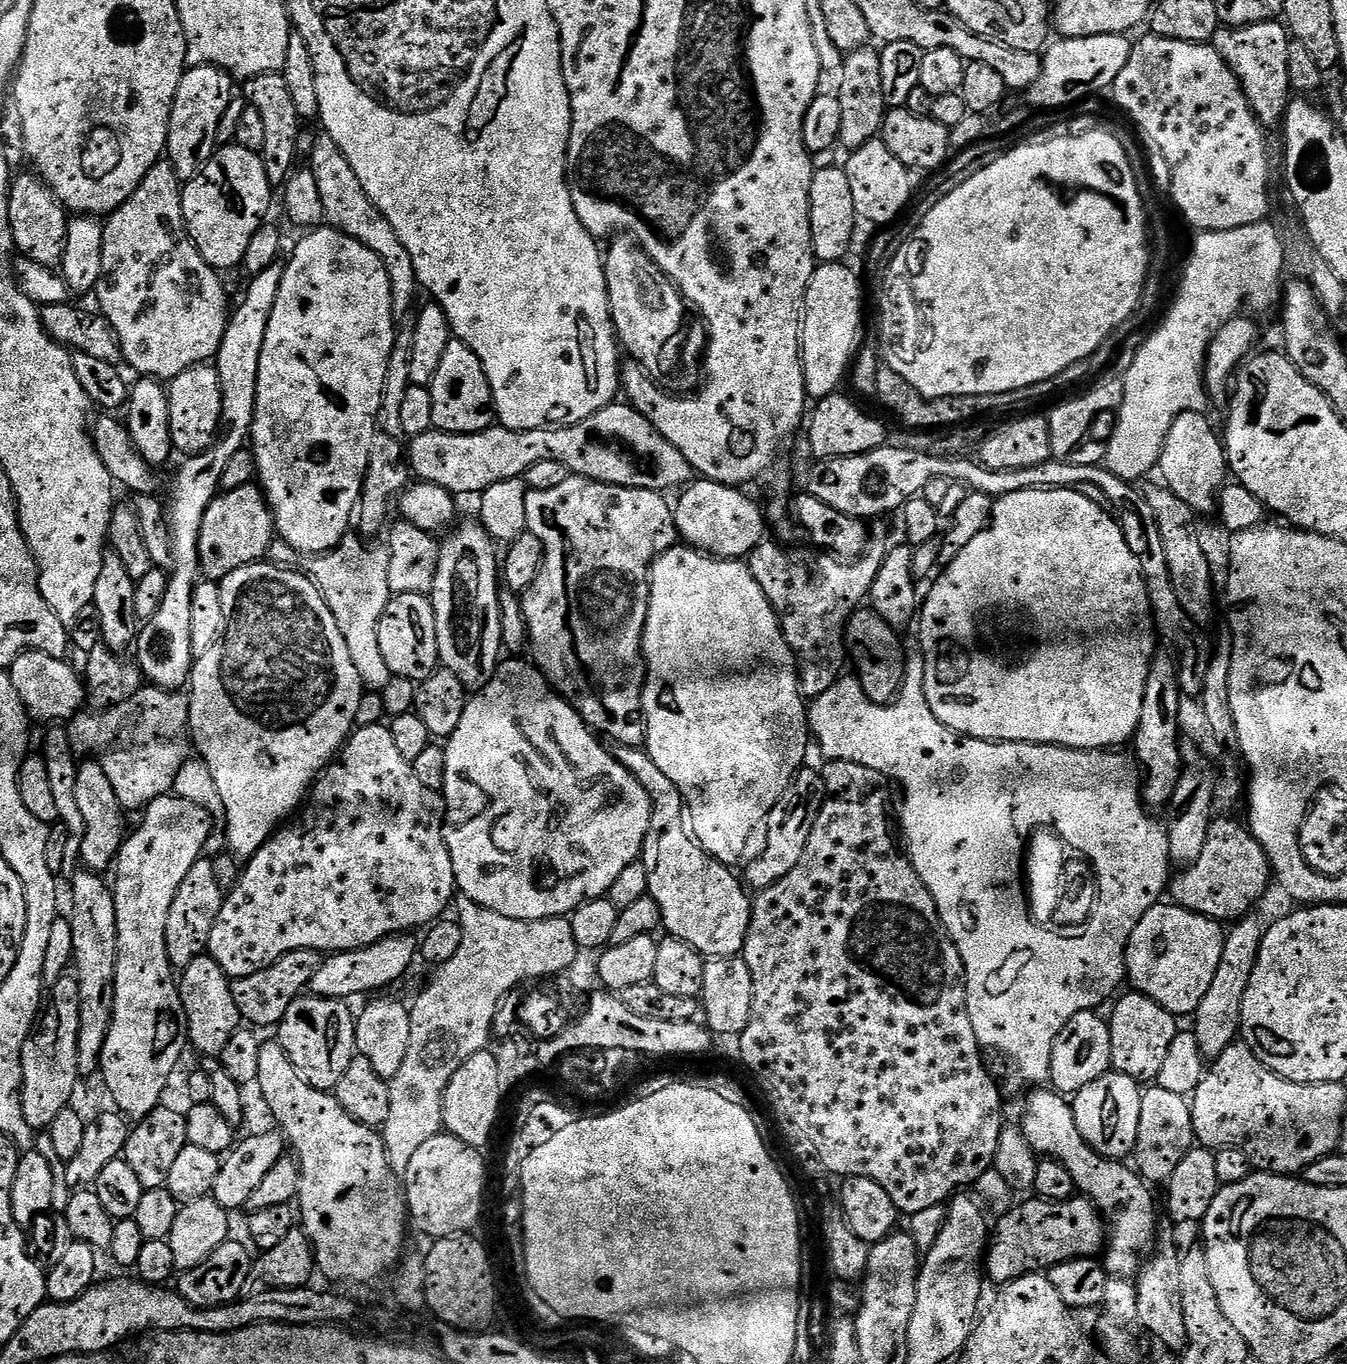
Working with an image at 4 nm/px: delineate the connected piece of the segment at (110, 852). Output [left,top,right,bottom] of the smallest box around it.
[74,758,126,874]

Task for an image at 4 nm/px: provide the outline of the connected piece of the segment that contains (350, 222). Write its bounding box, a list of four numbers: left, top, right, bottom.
[310,134,418,322]

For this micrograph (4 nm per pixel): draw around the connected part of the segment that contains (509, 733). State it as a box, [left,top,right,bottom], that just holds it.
[442,658,652,920]

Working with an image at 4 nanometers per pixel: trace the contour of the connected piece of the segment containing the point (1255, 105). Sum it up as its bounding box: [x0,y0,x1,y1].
[1210,19,1290,129]

